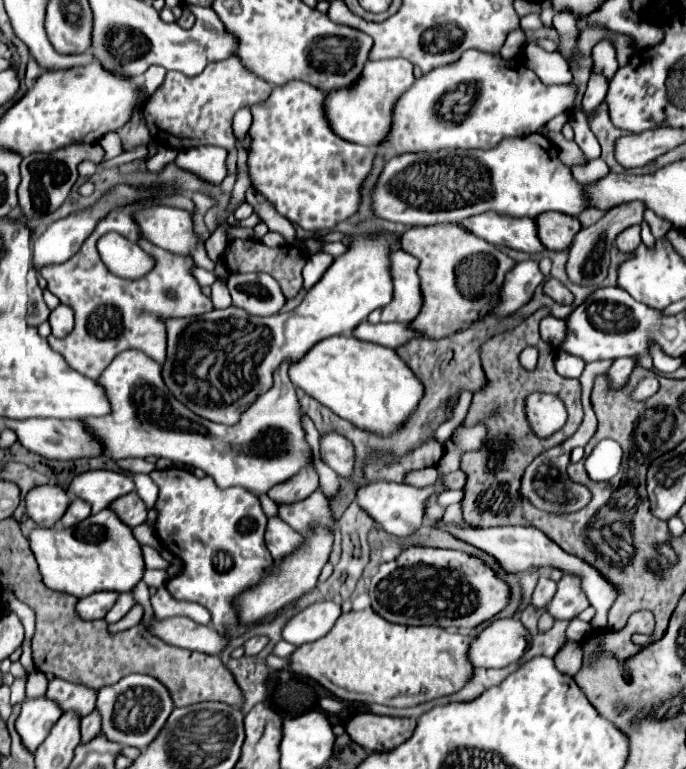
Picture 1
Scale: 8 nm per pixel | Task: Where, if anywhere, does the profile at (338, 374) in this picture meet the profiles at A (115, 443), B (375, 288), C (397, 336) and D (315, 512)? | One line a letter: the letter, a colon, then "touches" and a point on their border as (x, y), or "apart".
A: touches (289, 378)
B: touches (319, 341)
C: touches (372, 342)
D: apart

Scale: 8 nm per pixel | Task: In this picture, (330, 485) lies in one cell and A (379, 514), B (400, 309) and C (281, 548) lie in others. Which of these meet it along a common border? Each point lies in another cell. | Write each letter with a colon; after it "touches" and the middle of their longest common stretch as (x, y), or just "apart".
A: apart
B: apart
C: apart

